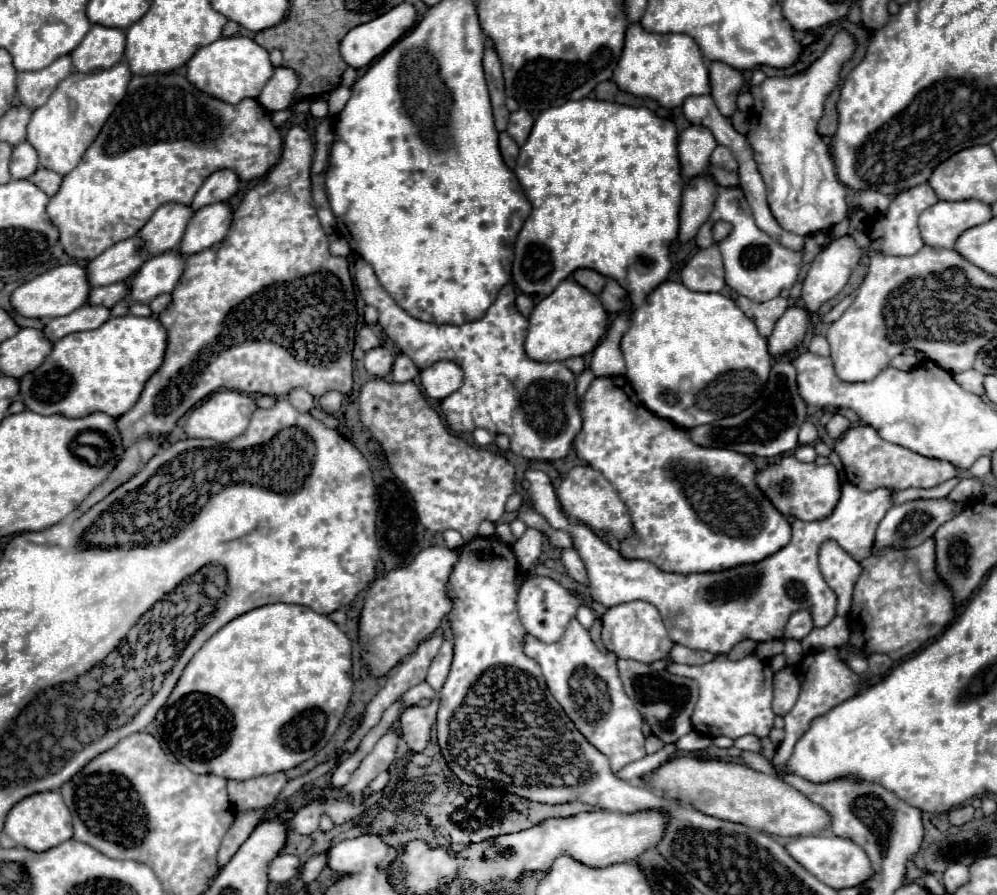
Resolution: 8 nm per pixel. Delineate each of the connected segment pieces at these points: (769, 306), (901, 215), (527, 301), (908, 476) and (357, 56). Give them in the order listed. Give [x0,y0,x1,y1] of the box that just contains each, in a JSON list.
[[737,296,789,336],[869,184,939,256],[517,294,535,318],[833,424,957,492],[339,2,415,68]]

